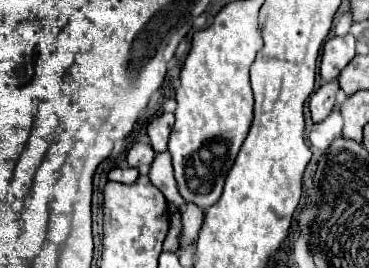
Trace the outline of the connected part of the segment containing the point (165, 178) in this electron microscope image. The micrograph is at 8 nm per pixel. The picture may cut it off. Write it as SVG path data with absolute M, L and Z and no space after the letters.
M170 152L156 154L148 176L150 176L152 184L166 196L168 202L172 202L176 206L184 204L184 200L182 200L182 196L178 194L178 188L176 188L176 180L174 180L174 172L172 172L172 162L170 162Z

